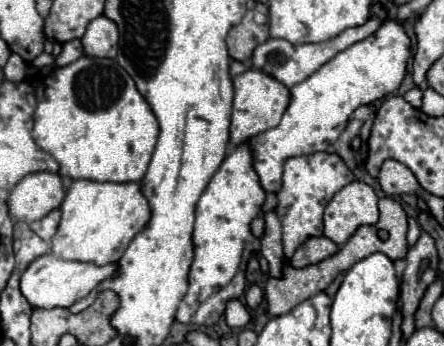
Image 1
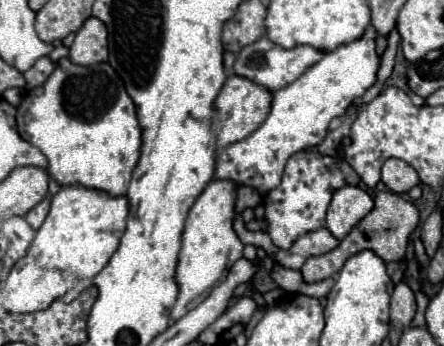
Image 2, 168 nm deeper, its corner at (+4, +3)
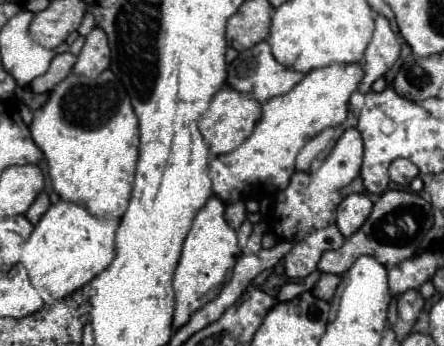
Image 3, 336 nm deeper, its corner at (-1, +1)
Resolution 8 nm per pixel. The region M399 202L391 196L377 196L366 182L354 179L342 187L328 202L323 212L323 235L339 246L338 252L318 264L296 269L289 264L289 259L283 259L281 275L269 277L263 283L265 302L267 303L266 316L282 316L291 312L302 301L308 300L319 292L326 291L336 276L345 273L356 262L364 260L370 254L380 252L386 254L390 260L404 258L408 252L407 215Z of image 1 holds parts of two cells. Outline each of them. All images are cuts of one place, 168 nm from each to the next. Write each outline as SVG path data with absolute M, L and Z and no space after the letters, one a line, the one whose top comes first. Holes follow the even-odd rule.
M354 179L342 187L323 212L323 235L339 247L352 237L359 226L379 220L379 196L366 182Z
M391 196L380 197L377 205L379 220L376 224L359 226L352 237L343 246L339 247L336 254L321 260L318 264L296 269L289 264L289 259L283 259L281 275L279 277L268 276L267 281L263 283L264 301L267 303L266 316L282 316L287 312L291 312L302 301L308 300L308 298L319 292L326 291L326 287L335 280L337 275L347 272L356 262L364 260L370 254L380 252L386 254L392 261L399 258L405 259L409 247L407 241L408 222L407 215L400 205Z

